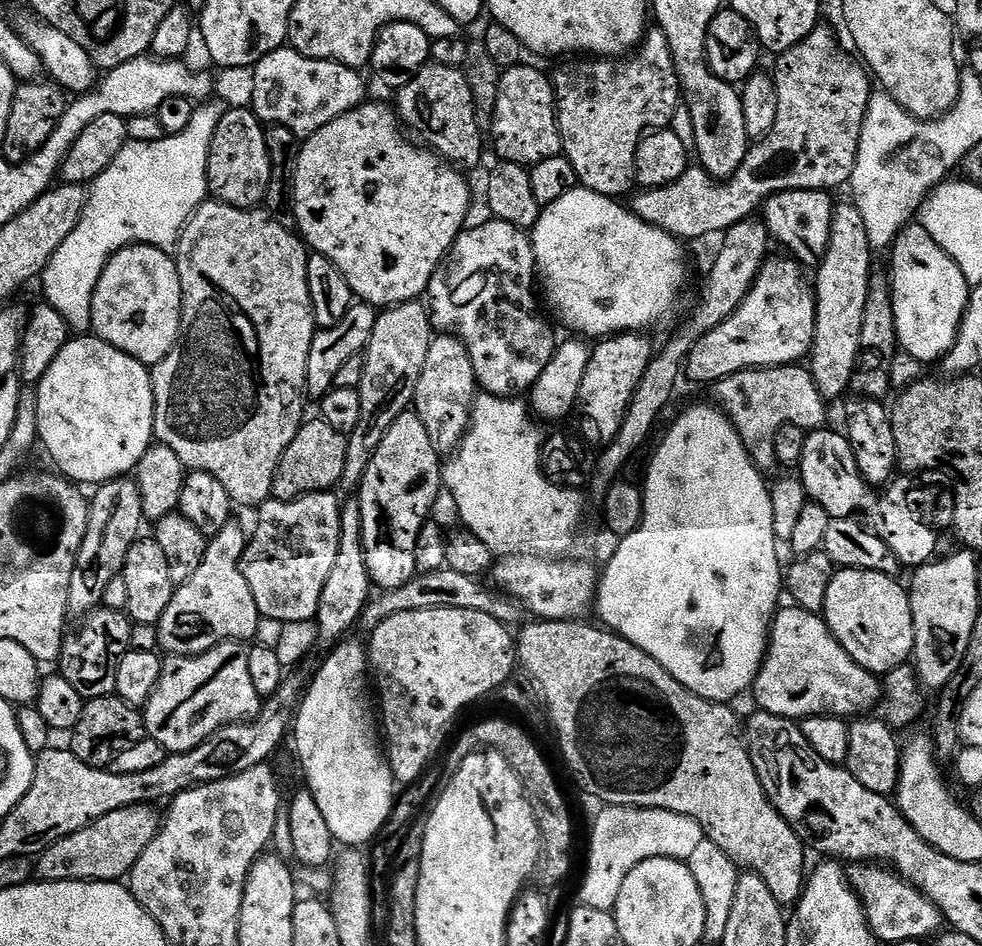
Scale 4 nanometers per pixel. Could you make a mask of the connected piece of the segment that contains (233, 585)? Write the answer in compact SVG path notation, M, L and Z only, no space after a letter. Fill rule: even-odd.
M235 522L222 526L220 533L208 540L208 549L198 570L173 591L170 606L166 606L160 619L160 644L166 651L176 652L172 654L177 657L192 656L208 651L221 640L252 642L257 639L262 617L240 569L245 543L246 528L244 532L243 526Z

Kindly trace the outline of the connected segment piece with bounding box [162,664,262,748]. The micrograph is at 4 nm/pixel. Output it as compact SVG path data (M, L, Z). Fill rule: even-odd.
M234 664L224 666L224 670L214 674L206 684L196 688L184 702L180 702L174 708L174 716L170 722L164 722L164 736L176 744L176 740L184 740L184 748L192 744L192 736L200 740L200 736L211 738L225 725L235 724L259 713L262 697L254 690L254 682L250 682L250 672L246 672L244 664L242 668L234 668ZM243 716L246 716L243 718Z

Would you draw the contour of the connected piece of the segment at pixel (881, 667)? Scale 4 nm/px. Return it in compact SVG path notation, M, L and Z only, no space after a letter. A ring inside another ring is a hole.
M840 568L835 573L826 590L826 602L822 613L825 624L832 632L833 638L844 647L846 654L858 666L867 672L881 674L892 672L914 656L916 639L912 625L912 601L909 593L899 584L896 576L887 576L881 572L871 572L865 568Z

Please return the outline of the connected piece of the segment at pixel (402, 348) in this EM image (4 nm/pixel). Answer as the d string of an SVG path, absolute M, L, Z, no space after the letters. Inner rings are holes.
M408 298L401 303L385 307L377 315L376 325L363 353L364 373L359 386L360 399L371 402L377 396L384 400L396 392L396 387L404 380L404 372L419 373L426 362L430 342L434 335L429 309L419 304L419 299Z

